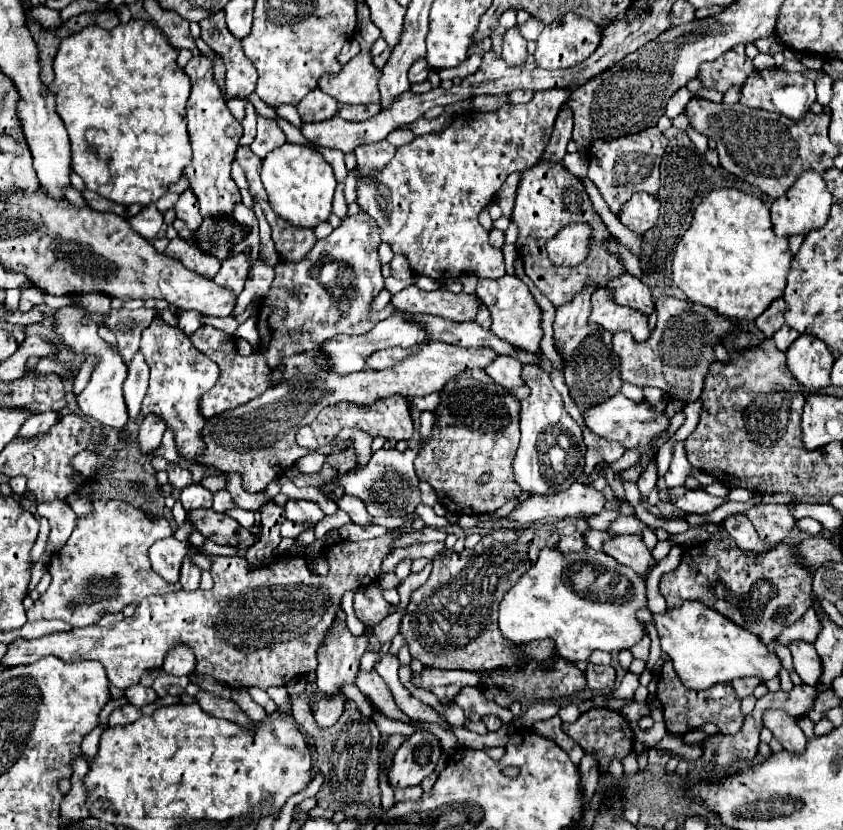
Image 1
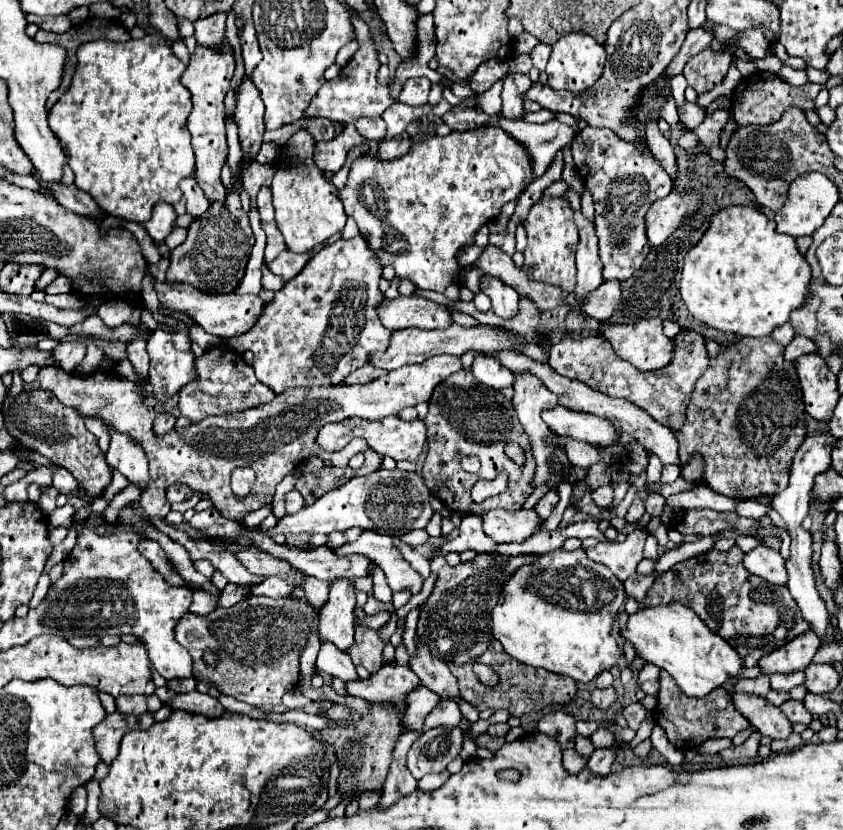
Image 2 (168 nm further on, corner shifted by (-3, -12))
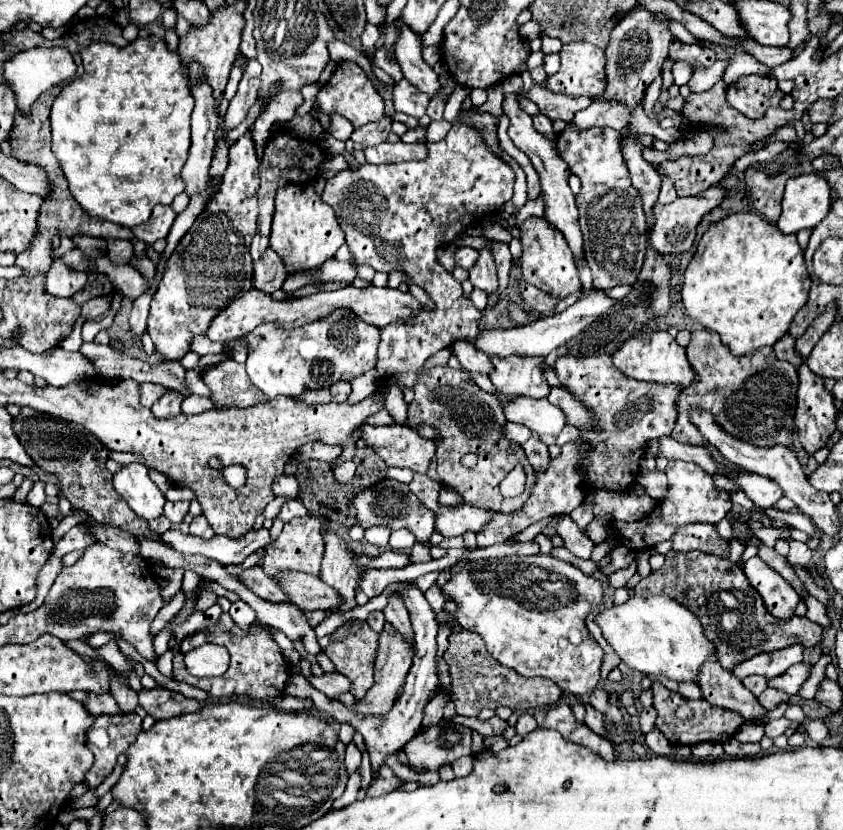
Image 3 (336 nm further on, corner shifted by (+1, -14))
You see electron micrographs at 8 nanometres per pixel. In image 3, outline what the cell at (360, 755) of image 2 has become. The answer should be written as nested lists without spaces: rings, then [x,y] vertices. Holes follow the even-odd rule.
[[[381,632],[379,650],[377,650],[377,658],[375,658],[375,682],[373,682],[373,686],[367,690],[367,694],[361,700],[355,698],[351,692],[345,692],[339,700],[345,706],[349,706],[353,712],[359,712],[365,716],[371,716],[371,714],[383,716],[393,706],[393,700],[397,700],[401,684],[411,668],[411,662],[413,662],[413,654],[411,654],[409,644],[405,644],[405,640],[401,640],[401,636],[397,636],[397,634],[389,636],[387,632]]]

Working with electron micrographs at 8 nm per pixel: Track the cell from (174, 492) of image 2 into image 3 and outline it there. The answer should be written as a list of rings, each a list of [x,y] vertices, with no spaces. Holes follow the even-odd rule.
[[[167,502],[163,514],[165,514],[173,524],[177,524],[177,522],[183,520],[183,516],[187,514],[187,510],[189,510],[189,502]]]

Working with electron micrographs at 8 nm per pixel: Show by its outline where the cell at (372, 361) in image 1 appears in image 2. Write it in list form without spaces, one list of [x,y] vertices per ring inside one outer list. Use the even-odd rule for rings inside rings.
[[[367,364],[367,366],[357,368],[353,374],[349,374],[349,378],[345,378],[345,382],[341,382],[341,384],[367,384],[383,374],[385,374],[385,370],[379,370],[379,368]]]

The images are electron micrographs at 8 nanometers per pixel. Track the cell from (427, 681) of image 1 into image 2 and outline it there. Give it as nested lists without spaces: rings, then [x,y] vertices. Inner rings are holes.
[[[389,662],[379,672],[371,674],[365,680],[359,678],[359,682],[347,682],[345,688],[349,696],[359,696],[367,702],[375,702],[375,704],[391,702],[395,704],[401,716],[405,694],[409,694],[411,688],[415,690],[417,684],[419,684],[419,678],[409,668]]]

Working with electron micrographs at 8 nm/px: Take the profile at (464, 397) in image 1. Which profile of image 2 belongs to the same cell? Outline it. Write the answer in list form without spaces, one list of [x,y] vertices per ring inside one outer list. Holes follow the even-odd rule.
[[[459,370],[457,374],[445,378],[445,382],[437,386],[437,390],[433,390],[429,400],[429,412],[423,418],[423,422],[427,426],[427,458],[421,474],[425,474],[425,484],[433,496],[437,496],[447,508],[469,514],[481,514],[483,510],[493,510],[493,508],[503,508],[503,510],[523,508],[525,500],[533,492],[531,480],[533,480],[535,462],[529,450],[529,438],[525,438],[525,430],[521,430],[517,414],[505,396],[501,396],[497,390],[489,390],[487,386],[481,386],[481,382],[473,380],[469,370]],[[511,440],[521,444],[521,448],[525,448],[527,462],[523,468],[519,468],[511,458],[507,458],[503,450],[505,444]],[[471,454],[479,456],[481,460],[481,470],[477,474],[469,474],[461,468],[461,458]],[[503,470],[509,476],[507,490],[499,496],[487,498],[481,504],[475,504],[469,498],[473,484],[479,478],[493,480]]]

